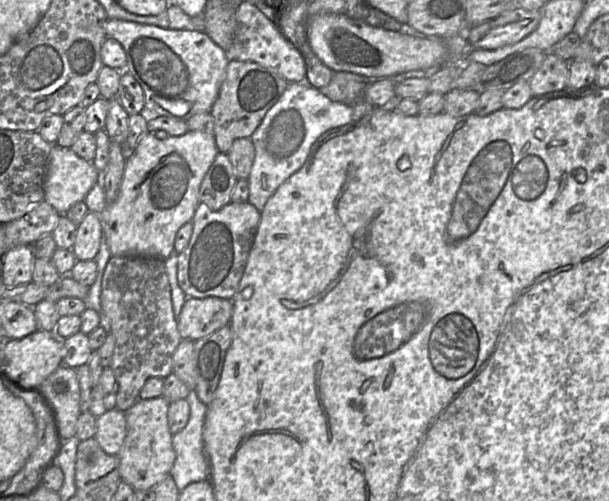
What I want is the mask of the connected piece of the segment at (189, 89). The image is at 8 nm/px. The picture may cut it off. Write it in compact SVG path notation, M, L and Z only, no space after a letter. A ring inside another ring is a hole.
M109 18L104 22L104 30L107 38L116 39L123 46L127 57L125 71L132 74L143 89L145 107L140 114L187 121L196 114L211 111L226 77L230 59L227 52L219 47L205 31L161 28Z

